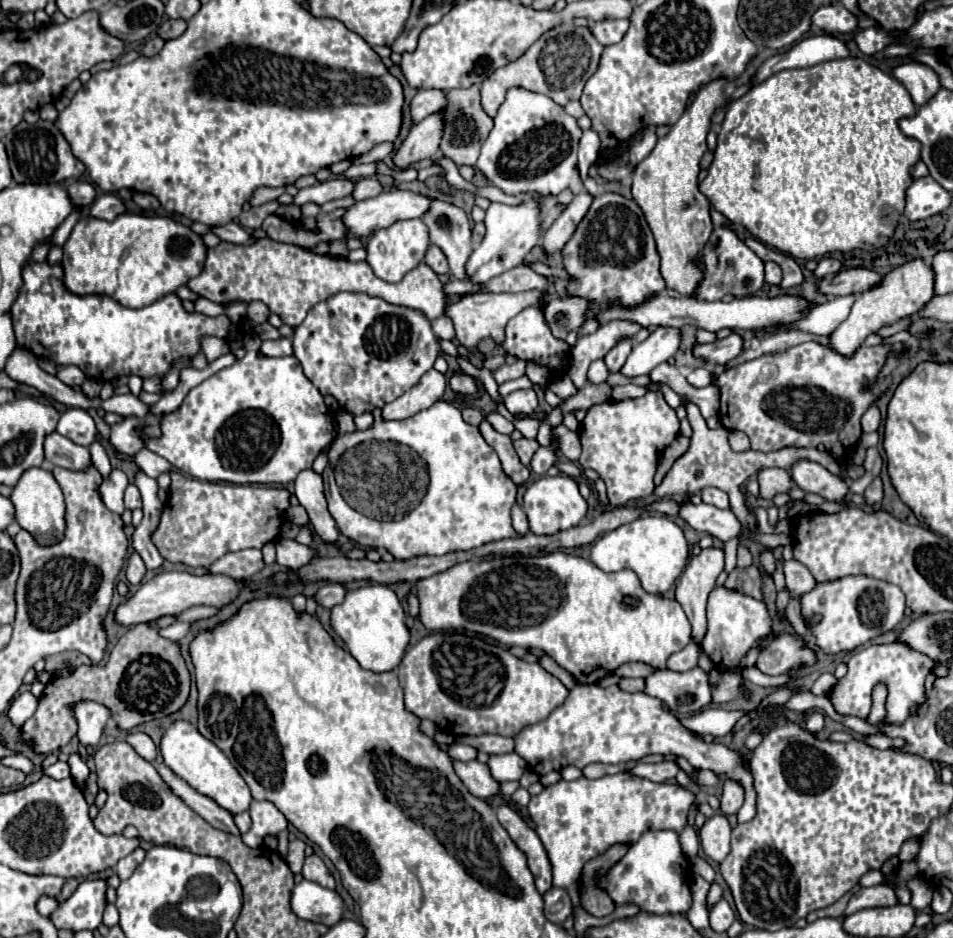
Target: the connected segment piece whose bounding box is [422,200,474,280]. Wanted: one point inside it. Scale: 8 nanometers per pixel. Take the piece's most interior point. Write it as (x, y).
(449, 227)

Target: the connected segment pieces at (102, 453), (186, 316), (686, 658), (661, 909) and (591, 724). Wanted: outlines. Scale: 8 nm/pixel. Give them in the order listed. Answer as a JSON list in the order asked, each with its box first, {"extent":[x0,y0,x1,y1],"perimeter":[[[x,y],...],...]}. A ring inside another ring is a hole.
[{"extent":[90,442,112,476],"perimeter":[[[94,442],[90,446],[90,456],[92,456],[92,464],[98,468],[98,472],[102,476],[108,476],[108,472],[112,470],[112,466],[110,466],[110,458],[106,454],[106,448],[100,442]]]},{"extent":[12,262,232,394],"perimeter":[[[30,262],[24,272],[24,286],[20,296],[12,306],[12,322],[18,340],[18,348],[28,348],[34,354],[50,356],[58,366],[78,366],[88,378],[110,382],[120,374],[134,374],[142,380],[160,378],[162,394],[170,394],[180,384],[180,370],[192,366],[192,358],[202,350],[202,338],[216,336],[226,340],[232,328],[232,322],[226,314],[216,318],[200,314],[200,312],[186,312],[180,298],[176,294],[168,294],[154,304],[142,308],[126,308],[110,296],[74,296],[62,284],[62,268]]]},{"extent":[668,642,700,672],"perimeter":[[[690,642],[684,650],[672,654],[668,658],[668,668],[676,670],[676,672],[686,672],[686,670],[696,668],[698,660],[700,660],[700,648],[696,646],[696,642]]]},{"extent":[594,830,690,914],"perimeter":[[[674,830],[644,832],[624,858],[594,876],[594,884],[598,890],[604,890],[616,906],[636,904],[640,912],[646,914],[680,914],[690,908],[690,862]]]},{"extent":[514,684,756,824],"perimeter":[[[576,684],[562,706],[558,706],[544,722],[524,728],[514,740],[516,754],[520,754],[536,774],[562,770],[570,764],[584,768],[590,762],[622,766],[624,762],[638,760],[646,754],[672,752],[684,756],[694,768],[712,770],[718,776],[738,782],[744,788],[744,804],[738,812],[738,822],[744,824],[756,816],[756,788],[748,758],[718,740],[710,744],[696,740],[672,712],[662,708],[660,700],[644,692],[628,694],[620,692],[616,686],[600,688],[596,684]]]}]

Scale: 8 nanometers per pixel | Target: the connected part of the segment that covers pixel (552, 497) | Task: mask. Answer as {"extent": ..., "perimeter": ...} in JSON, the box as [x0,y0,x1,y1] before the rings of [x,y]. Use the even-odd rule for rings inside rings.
{"extent":[524,476,588,536],"perimeter":[[[544,476],[540,480],[536,480],[534,484],[528,486],[526,494],[524,494],[524,512],[528,516],[528,524],[530,524],[530,532],[538,534],[538,536],[548,536],[548,534],[556,534],[568,528],[574,528],[580,524],[580,520],[586,516],[588,512],[588,504],[582,498],[578,484],[566,476]]]}

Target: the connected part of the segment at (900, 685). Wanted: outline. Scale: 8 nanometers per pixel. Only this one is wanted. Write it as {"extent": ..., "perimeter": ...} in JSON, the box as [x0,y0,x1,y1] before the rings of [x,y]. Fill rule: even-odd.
{"extent":[828,642,934,724],"perimeter":[[[904,642],[872,644],[852,654],[852,658],[848,660],[848,674],[842,680],[838,680],[838,684],[832,688],[828,696],[840,714],[866,718],[872,704],[872,698],[870,698],[872,688],[876,682],[884,682],[888,686],[888,700],[886,700],[888,720],[900,724],[910,716],[916,704],[924,702],[924,678],[932,668],[934,668],[934,662],[926,654],[916,652],[912,646]]]}

